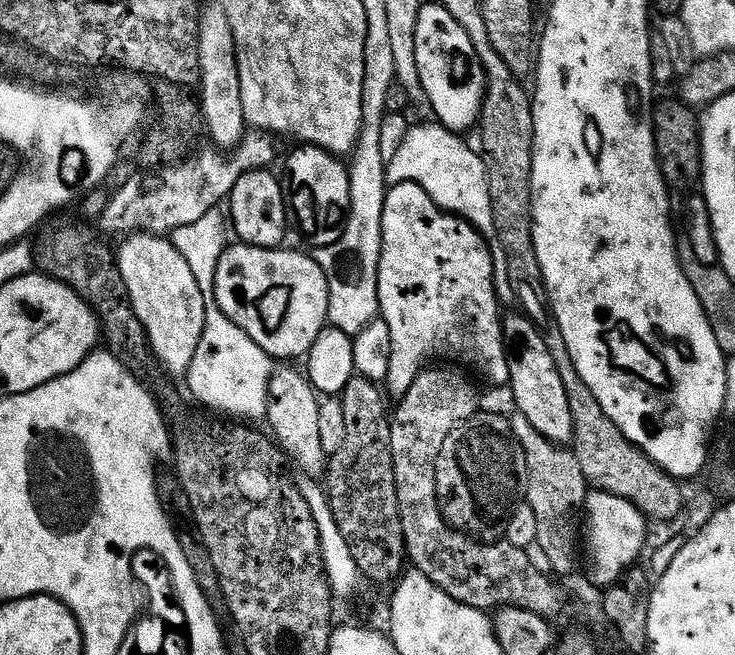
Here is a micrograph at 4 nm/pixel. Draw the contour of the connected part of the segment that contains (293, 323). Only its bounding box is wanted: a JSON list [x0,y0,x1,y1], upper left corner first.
[214,242,330,362]

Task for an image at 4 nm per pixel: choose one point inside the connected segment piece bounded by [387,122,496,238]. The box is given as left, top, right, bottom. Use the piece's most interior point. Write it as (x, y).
(432, 156)

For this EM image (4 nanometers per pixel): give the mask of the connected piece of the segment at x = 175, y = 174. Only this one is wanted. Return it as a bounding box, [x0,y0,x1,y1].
[98,134,276,238]

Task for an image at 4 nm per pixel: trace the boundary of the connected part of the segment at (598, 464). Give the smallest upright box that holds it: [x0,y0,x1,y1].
[523,308,685,521]

